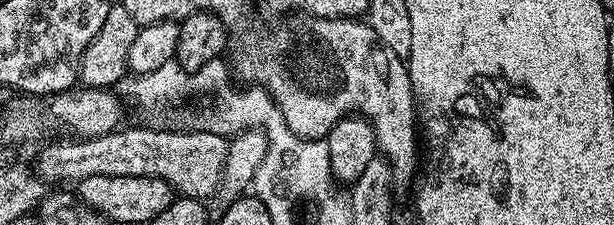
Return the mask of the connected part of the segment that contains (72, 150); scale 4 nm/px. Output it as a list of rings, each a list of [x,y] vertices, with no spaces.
[[[148,127],[149,129],[118,128],[112,133],[104,133],[98,137],[61,141],[58,145],[49,145],[37,157],[35,169],[50,182],[73,181],[80,183],[83,179],[91,179],[91,175],[111,175],[112,177],[154,177],[163,179],[182,197],[198,199],[212,198],[217,192],[217,184],[223,175],[223,163],[227,159],[229,141],[224,137],[204,131],[179,132],[173,127]]]

